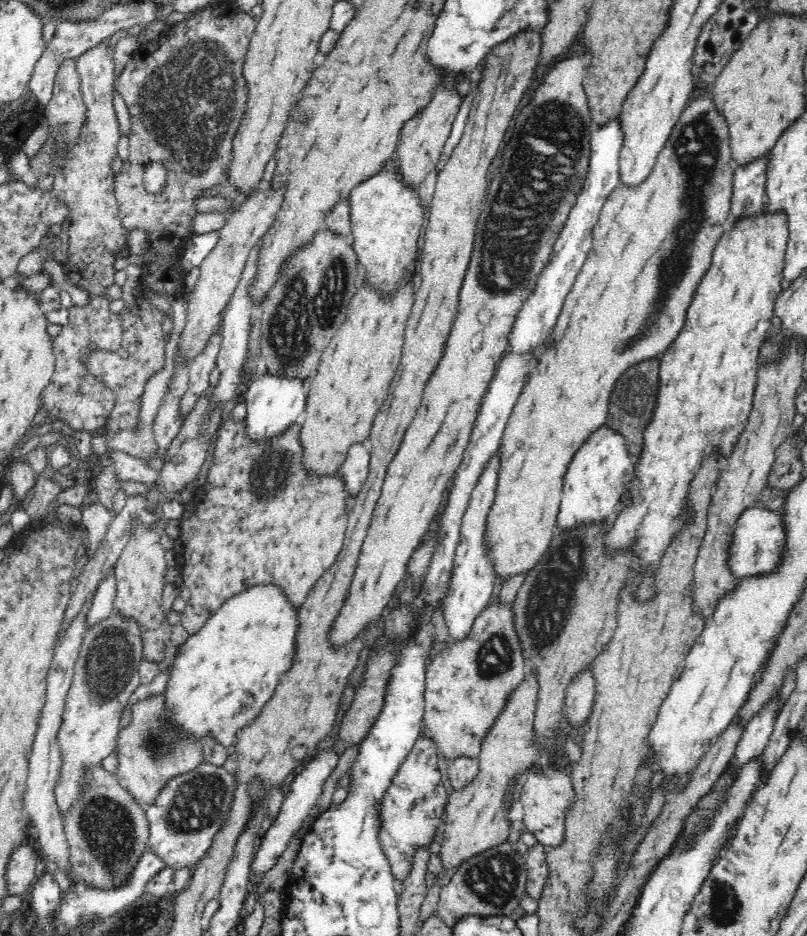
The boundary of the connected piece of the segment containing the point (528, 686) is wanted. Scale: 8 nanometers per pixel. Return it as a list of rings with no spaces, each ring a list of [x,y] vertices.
[[[527,675],[502,716],[487,734],[478,756],[479,768],[476,776],[464,782],[462,786],[453,786],[445,806],[446,820],[440,842],[440,860],[446,872],[458,870],[464,862],[507,842],[510,822],[505,820],[504,813],[501,812],[502,796],[512,774],[522,767],[531,767],[531,759],[535,752],[529,744],[529,739],[532,738],[536,707],[537,684],[533,676]]]

